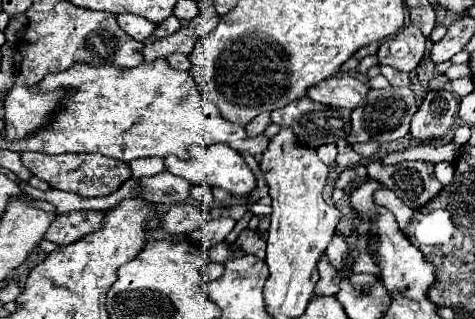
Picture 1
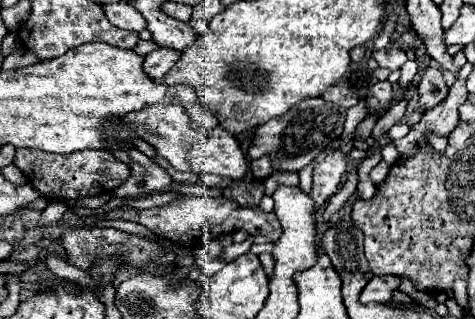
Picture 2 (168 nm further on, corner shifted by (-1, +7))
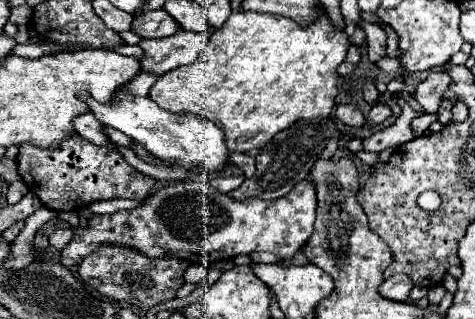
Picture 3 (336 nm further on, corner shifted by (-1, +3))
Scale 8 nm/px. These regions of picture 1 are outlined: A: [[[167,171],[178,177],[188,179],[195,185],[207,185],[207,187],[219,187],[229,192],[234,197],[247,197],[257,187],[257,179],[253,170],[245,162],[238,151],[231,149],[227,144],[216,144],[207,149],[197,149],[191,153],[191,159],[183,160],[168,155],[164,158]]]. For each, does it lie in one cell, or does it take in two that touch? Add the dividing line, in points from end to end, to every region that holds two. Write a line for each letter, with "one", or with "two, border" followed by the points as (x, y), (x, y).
A: one

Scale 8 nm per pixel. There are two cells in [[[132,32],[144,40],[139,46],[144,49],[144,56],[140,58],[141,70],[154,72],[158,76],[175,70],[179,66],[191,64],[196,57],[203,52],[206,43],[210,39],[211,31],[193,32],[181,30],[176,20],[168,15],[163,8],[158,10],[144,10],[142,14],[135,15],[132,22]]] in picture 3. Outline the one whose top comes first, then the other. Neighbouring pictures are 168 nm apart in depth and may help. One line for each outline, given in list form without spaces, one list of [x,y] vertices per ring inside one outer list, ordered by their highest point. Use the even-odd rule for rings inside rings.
[[[163,8],[158,10],[144,10],[142,14],[135,15],[132,22],[132,32],[143,39],[160,39],[173,36],[181,31],[176,20],[168,15]]]
[[[181,30],[173,36],[142,40],[139,44],[144,49],[144,56],[139,59],[141,70],[162,76],[179,66],[191,64],[203,52],[210,35],[211,31]]]

